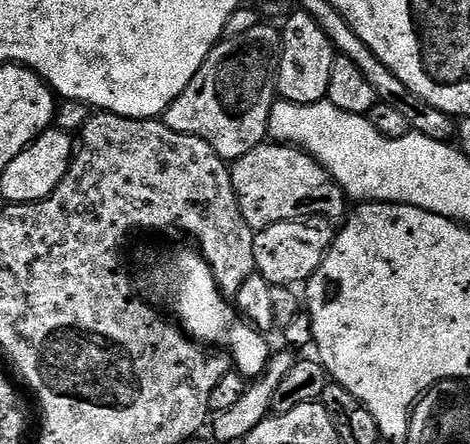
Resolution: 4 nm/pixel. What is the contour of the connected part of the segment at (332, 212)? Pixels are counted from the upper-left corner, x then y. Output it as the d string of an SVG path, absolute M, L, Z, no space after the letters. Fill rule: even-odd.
M263 141L256 149L244 153L244 157L233 160L230 176L244 221L256 233L280 221L307 219L313 215L338 221L348 211L342 186L310 154L289 143Z

